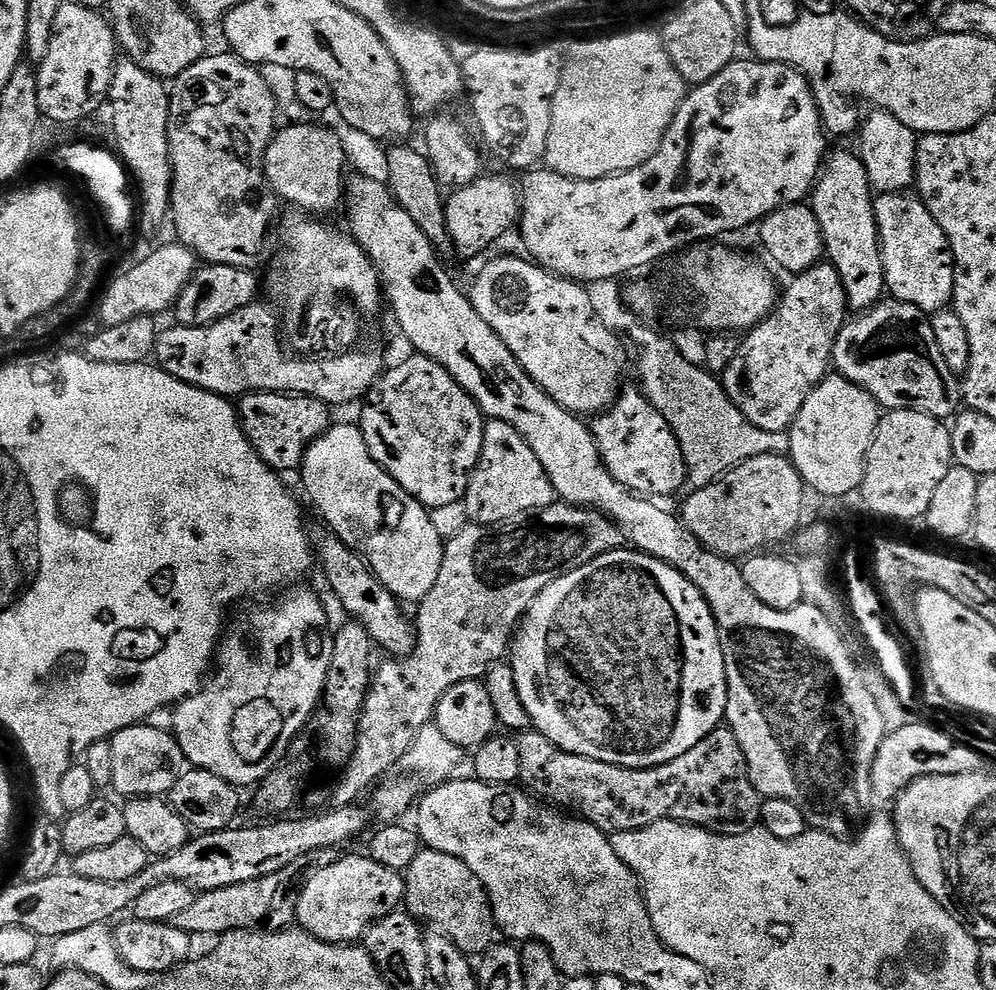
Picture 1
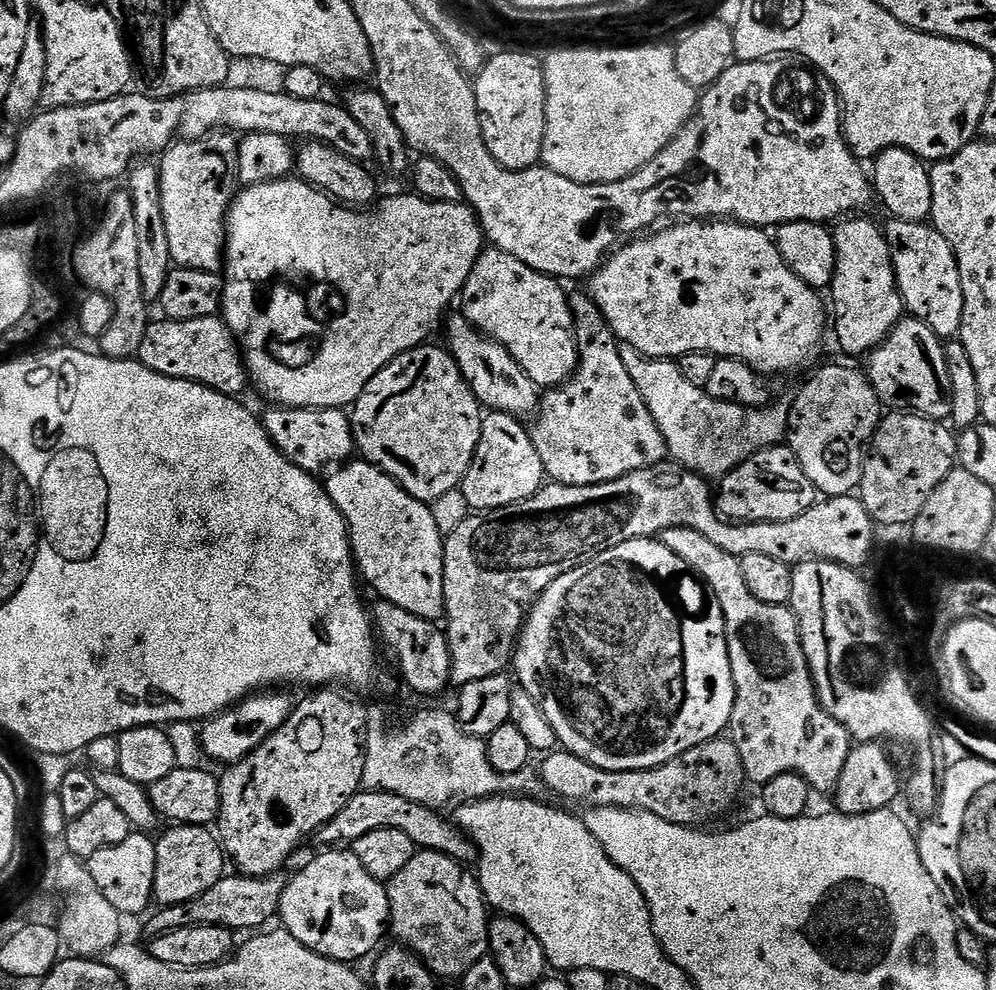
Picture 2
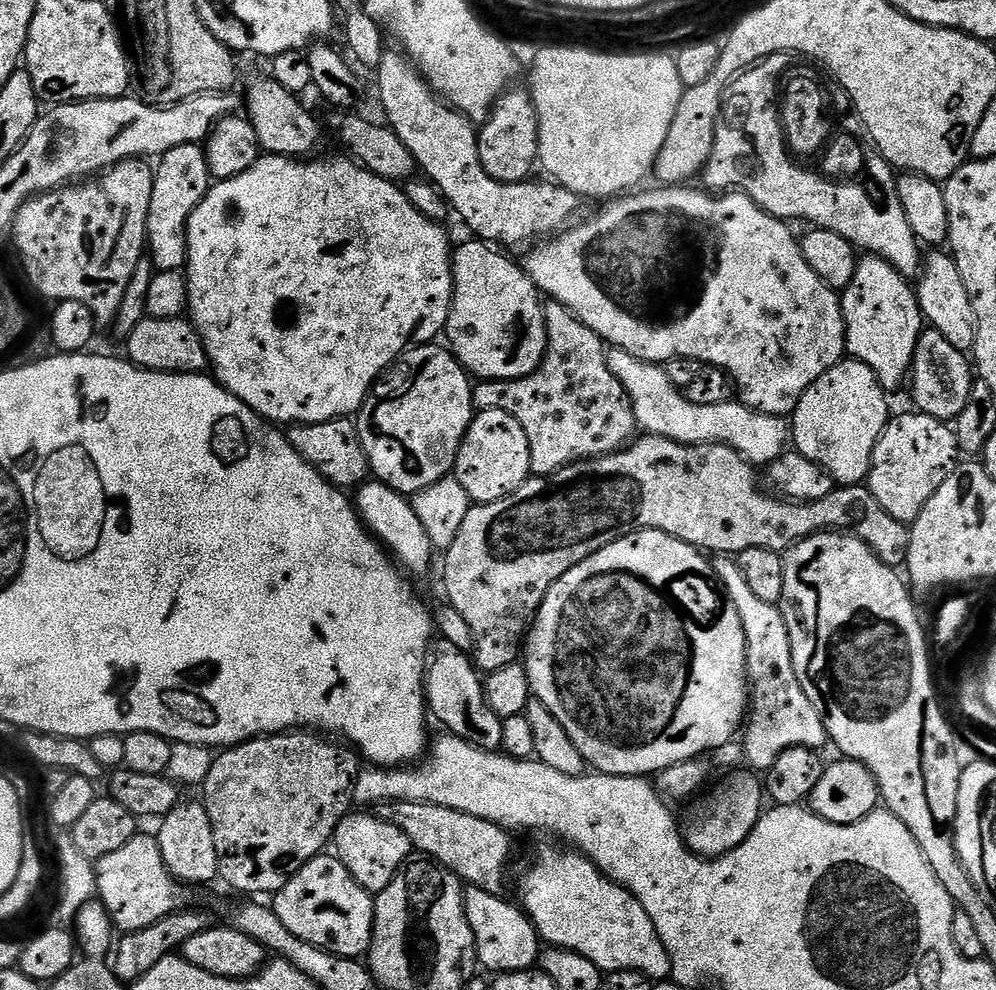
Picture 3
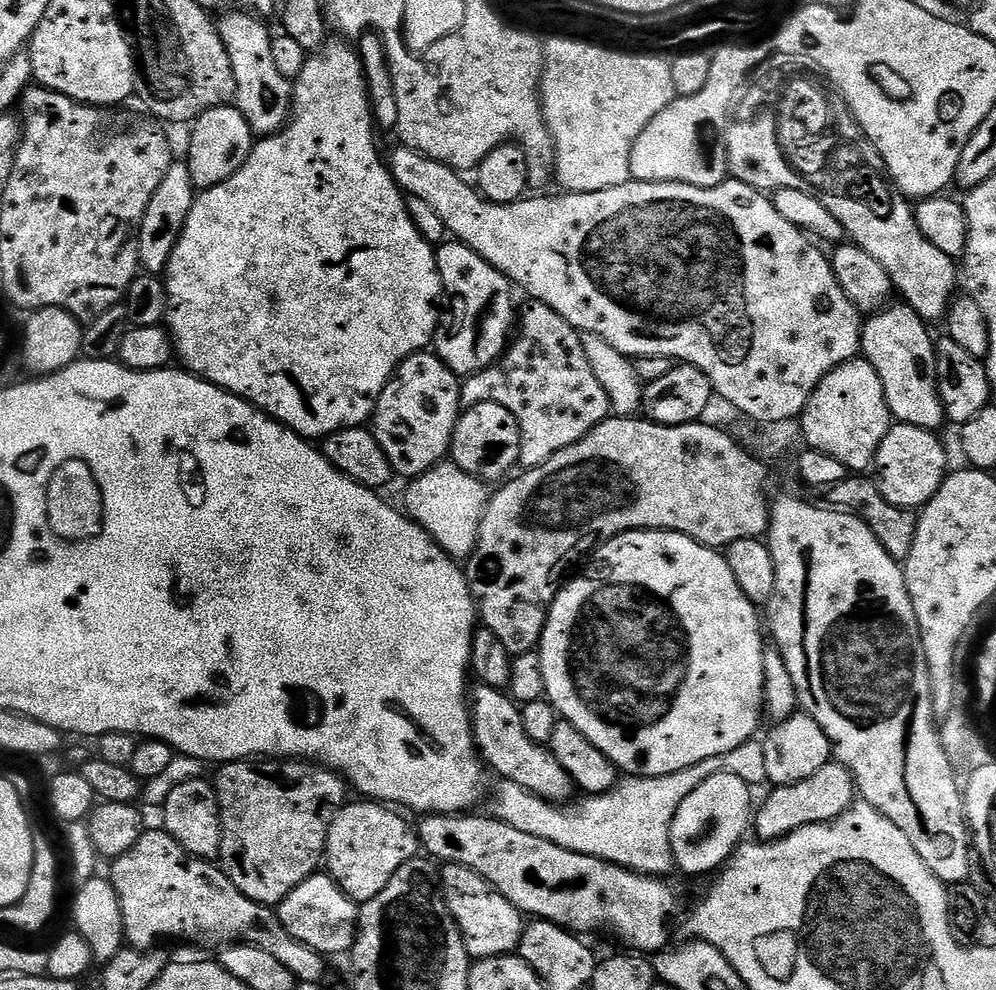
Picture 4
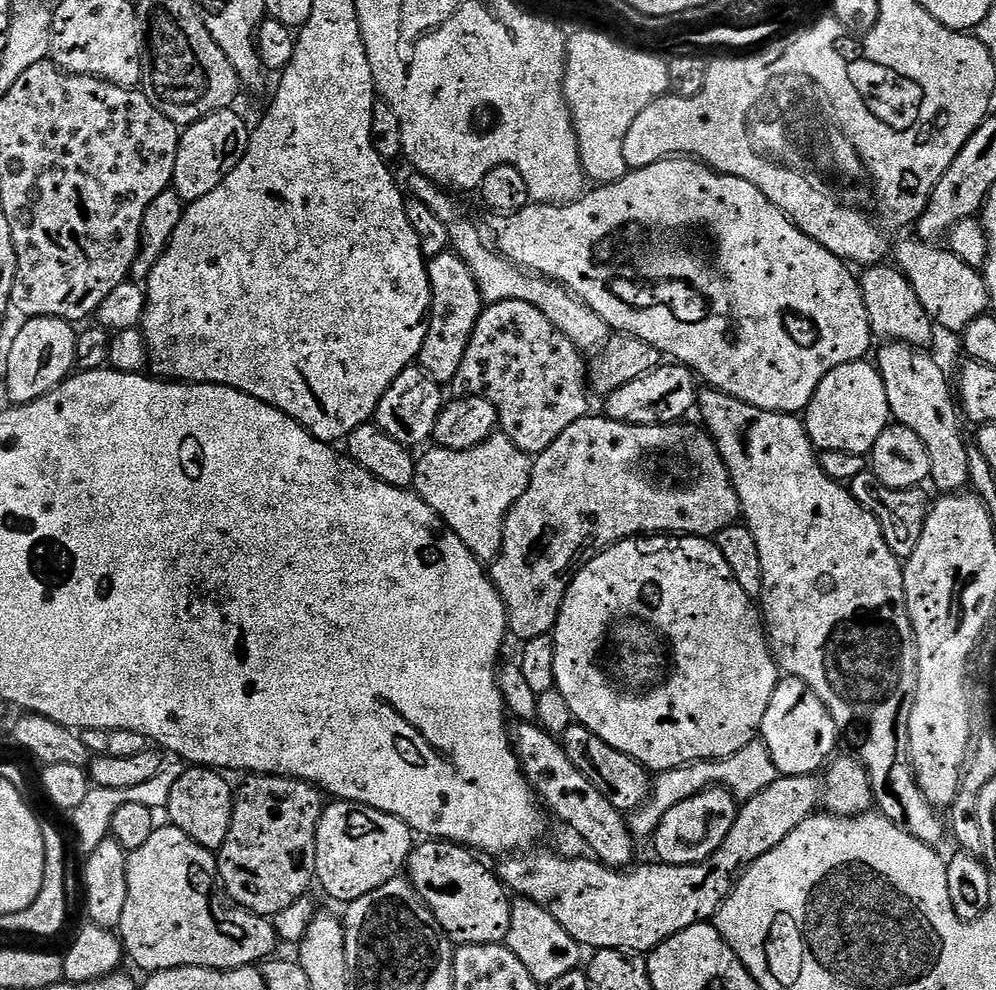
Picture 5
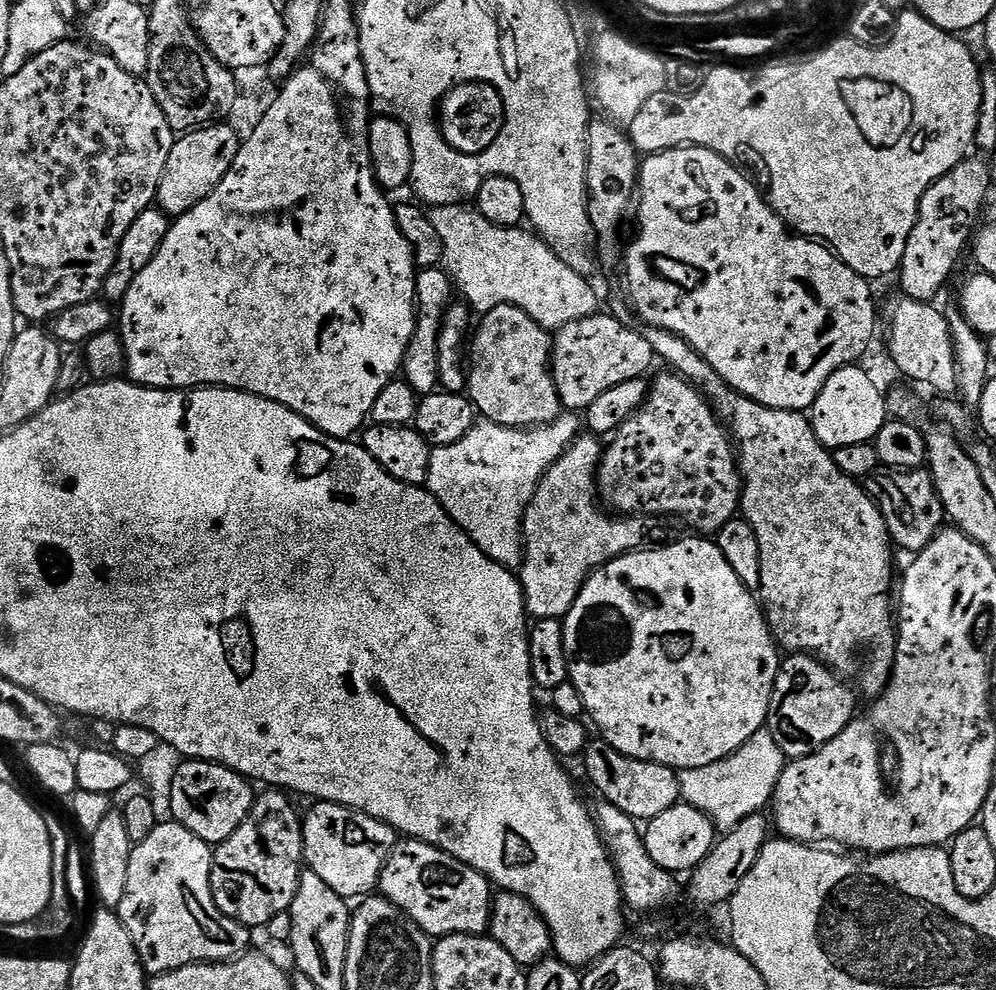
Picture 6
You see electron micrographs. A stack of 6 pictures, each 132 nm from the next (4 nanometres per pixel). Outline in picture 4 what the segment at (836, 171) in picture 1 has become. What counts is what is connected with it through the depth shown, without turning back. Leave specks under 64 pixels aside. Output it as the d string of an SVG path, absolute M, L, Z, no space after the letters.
M903 302L894 304L871 313L863 321L860 329L860 351L863 359L868 360L870 366L874 366L874 370L878 370L878 378L882 378L882 390L886 394L886 402L892 412L893 421L919 428L940 430L940 427L946 424L946 417L944 415L944 403L940 397L938 382L936 381L934 336L928 333L929 325L913 308L909 308Z

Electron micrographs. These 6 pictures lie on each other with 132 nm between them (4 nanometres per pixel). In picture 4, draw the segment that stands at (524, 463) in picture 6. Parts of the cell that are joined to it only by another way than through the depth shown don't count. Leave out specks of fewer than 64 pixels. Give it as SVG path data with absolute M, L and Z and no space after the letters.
M451 462L435 464L409 484L412 485L404 492L403 511L430 533L445 554L457 562L467 561L476 549L480 523L488 508L489 485Z

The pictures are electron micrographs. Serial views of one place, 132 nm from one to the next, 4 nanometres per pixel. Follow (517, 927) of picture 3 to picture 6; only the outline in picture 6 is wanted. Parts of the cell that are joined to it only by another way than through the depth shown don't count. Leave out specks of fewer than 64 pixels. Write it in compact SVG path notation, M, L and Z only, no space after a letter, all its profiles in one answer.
M404 838L397 843L392 850L392 857L382 870L378 888L389 902L402 909L427 936L433 938L454 934L479 936L488 932L488 923L492 917L493 885L481 872L474 870L466 862L458 862L458 858L421 840Z

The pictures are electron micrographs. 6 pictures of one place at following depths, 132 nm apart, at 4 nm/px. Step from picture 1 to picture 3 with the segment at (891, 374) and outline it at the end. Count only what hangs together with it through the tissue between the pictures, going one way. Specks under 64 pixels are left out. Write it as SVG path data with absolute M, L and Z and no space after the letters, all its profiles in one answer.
M925 327L917 340L917 346L913 350L912 365L910 371L910 384L912 380L912 400L915 411L924 412L927 416L933 416L945 422L954 422L966 402L970 402L970 390L974 379L974 368L969 357L965 353L954 350L942 334L938 334L933 328Z

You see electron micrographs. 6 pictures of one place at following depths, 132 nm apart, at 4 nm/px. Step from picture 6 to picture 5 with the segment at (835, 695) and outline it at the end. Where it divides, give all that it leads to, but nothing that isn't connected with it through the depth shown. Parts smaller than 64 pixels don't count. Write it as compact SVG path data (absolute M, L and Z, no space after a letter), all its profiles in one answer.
M785 675L777 683L770 698L770 706L766 706L766 718L762 718L759 735L763 739L766 755L774 758L774 766L780 776L811 776L819 773L833 759L832 751L838 745L838 733L834 718L830 718L830 710L826 710L818 694L814 694L814 690L810 690L806 682L802 682L797 676Z

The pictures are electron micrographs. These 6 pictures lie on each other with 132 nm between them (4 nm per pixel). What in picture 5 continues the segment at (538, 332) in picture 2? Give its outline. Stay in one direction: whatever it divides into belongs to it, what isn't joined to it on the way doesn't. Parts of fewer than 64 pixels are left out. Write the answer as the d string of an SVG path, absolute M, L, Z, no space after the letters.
M449 250L438 254L433 260L427 261L427 265L428 281L432 287L432 311L418 364L426 374L430 374L430 378L434 378L441 386L448 386L454 374L458 374L458 366L462 366L462 354L466 354L466 346L486 305L480 297L478 282L474 280L470 266L455 252Z

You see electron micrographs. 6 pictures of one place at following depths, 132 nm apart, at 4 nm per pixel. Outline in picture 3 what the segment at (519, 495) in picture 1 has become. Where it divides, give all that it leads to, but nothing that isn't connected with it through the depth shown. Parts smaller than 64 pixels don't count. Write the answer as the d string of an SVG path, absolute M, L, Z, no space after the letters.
M479 410L473 415L470 426L462 438L462 446L458 450L458 458L454 475L458 482L462 482L462 490L466 490L469 501L472 504L489 504L498 502L514 490L518 490L532 476L530 466L530 442L526 442L526 433L522 426L518 426L517 420L510 418L506 410Z

